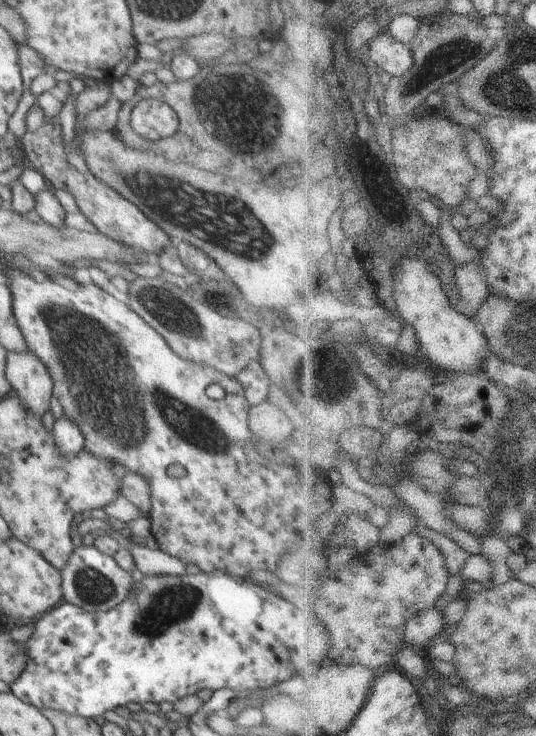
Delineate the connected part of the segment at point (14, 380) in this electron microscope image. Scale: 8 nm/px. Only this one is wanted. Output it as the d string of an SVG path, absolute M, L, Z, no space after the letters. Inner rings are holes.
M10 352L6 356L6 380L26 410L41 418L50 409L53 379L42 360L32 352Z

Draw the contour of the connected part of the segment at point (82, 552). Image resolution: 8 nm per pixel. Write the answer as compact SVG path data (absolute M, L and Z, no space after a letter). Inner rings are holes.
M95 546L75 548L68 564L60 570L62 581L62 601L86 610L86 612L106 612L118 606L131 591L133 580L129 572L122 570L114 557L100 552Z

